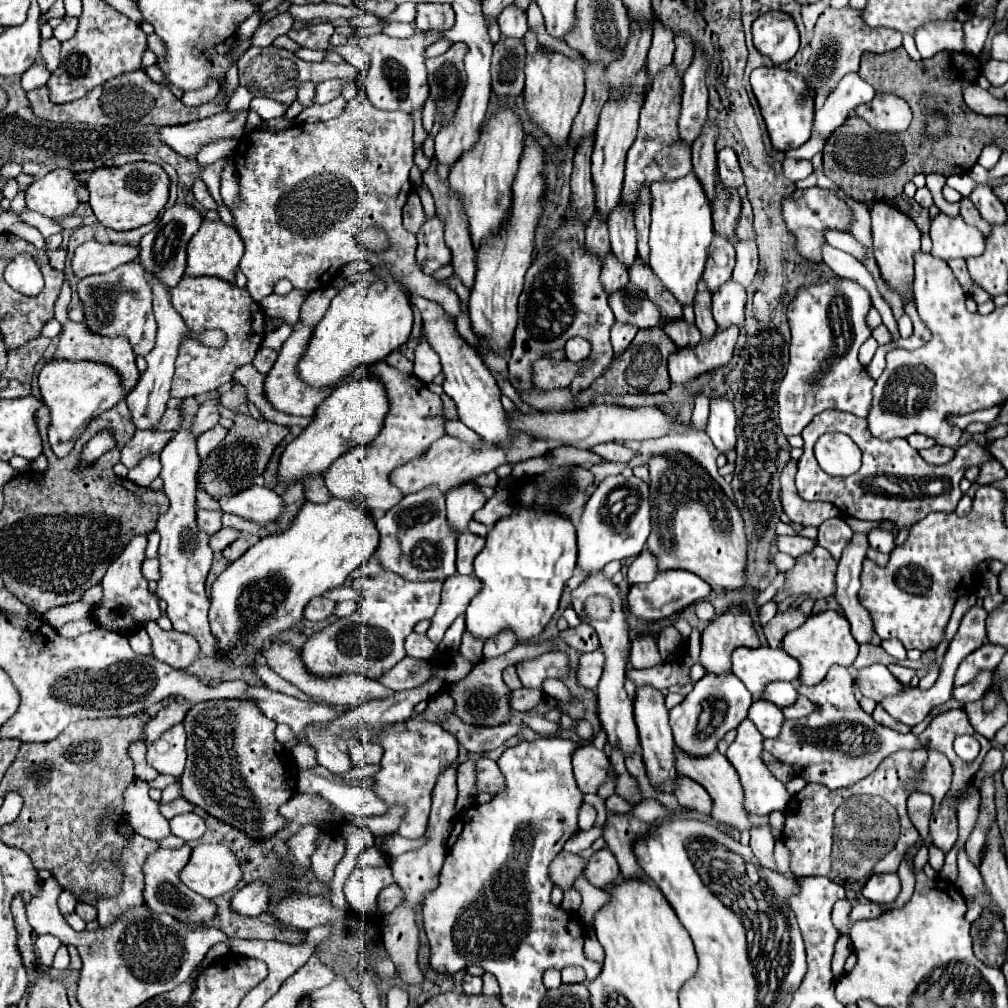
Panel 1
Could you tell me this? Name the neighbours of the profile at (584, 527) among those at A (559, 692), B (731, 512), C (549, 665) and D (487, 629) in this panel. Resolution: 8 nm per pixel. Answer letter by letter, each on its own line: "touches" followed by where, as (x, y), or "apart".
A: apart
B: touches (650, 514)
C: apart
D: touches (577, 546)

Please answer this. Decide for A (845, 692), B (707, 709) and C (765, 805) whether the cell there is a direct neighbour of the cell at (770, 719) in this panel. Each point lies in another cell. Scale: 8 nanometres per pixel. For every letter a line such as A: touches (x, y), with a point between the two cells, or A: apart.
A: touches (779, 732)
B: touches (748, 709)
C: touches (755, 726)

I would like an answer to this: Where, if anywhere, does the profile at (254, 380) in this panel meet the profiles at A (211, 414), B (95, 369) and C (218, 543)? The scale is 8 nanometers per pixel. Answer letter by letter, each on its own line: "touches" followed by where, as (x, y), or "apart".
A: apart
B: apart
C: apart

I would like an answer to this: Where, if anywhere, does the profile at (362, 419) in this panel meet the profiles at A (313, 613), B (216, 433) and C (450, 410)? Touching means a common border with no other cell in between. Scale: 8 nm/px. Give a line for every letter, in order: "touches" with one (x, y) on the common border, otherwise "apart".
A: apart
B: apart
C: apart

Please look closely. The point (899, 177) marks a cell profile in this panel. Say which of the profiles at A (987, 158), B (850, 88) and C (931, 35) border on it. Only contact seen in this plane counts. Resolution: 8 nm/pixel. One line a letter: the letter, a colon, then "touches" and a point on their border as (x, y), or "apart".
A: touches (979, 152)
B: touches (866, 81)
C: touches (942, 50)

